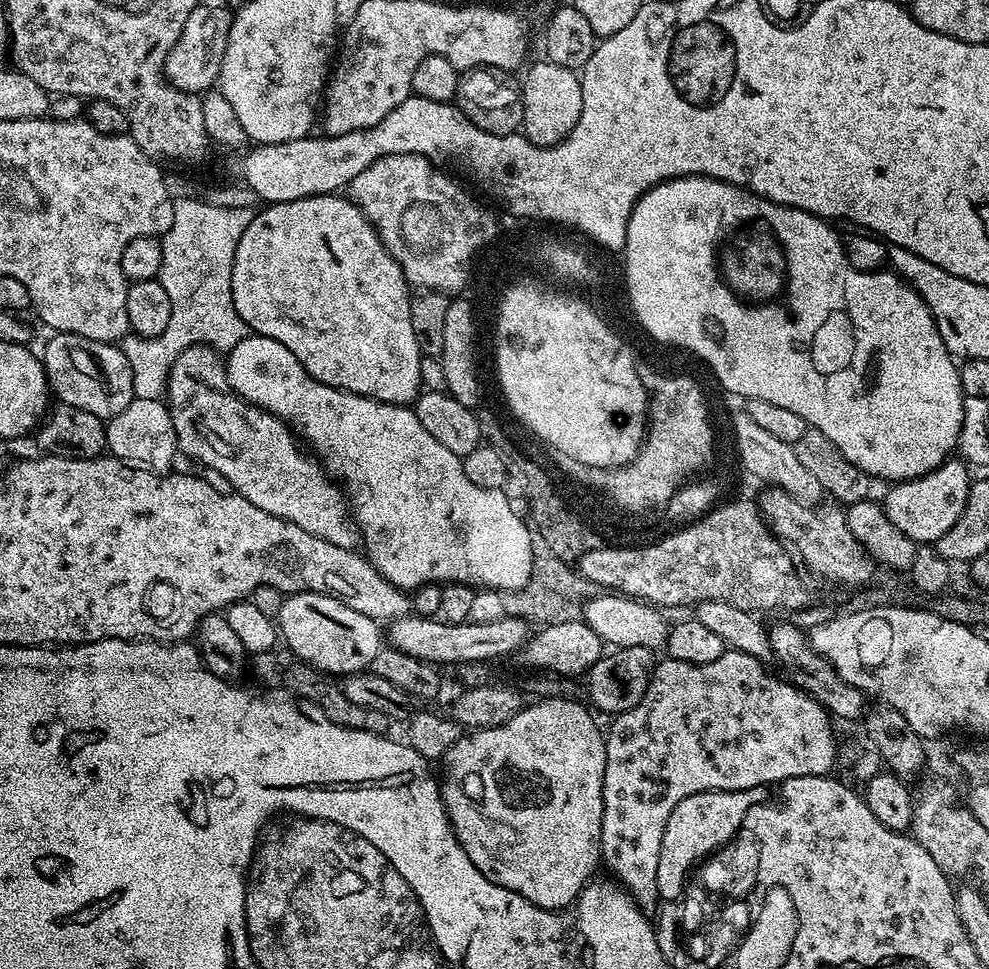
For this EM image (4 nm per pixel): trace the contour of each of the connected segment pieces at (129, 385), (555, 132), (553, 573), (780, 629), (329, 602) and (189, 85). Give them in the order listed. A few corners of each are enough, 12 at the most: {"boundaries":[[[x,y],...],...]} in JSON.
{"boundaries":[[[55,333],[42,351],[61,403],[105,422],[135,399],[119,345]],[[547,62],[522,85],[523,135],[549,148],[582,114],[581,77]],[[528,523],[526,586],[503,592],[505,615],[538,624],[583,617],[597,587]],[[796,624],[768,628],[787,679],[829,717],[859,721],[864,693],[847,684]],[[327,592],[285,595],[278,632],[321,672],[371,669],[379,623]],[[201,2],[164,75],[203,94],[220,79],[233,13]]]}

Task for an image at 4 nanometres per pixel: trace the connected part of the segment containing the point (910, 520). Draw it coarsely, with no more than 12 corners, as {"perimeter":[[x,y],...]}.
{"perimeter":[[949,458],[882,499],[917,545],[935,545],[968,505],[969,465]]}

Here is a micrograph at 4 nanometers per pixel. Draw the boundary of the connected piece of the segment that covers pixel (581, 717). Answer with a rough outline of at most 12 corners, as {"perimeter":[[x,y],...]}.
{"perimeter":[[564,696],[461,735],[464,853],[539,908],[601,863],[606,736]]}

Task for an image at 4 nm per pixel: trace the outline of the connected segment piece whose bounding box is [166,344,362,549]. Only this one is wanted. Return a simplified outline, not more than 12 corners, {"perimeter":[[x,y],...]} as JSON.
{"perimeter":[[216,349],[168,375],[177,449],[235,495],[355,549],[341,485],[248,403]]}

